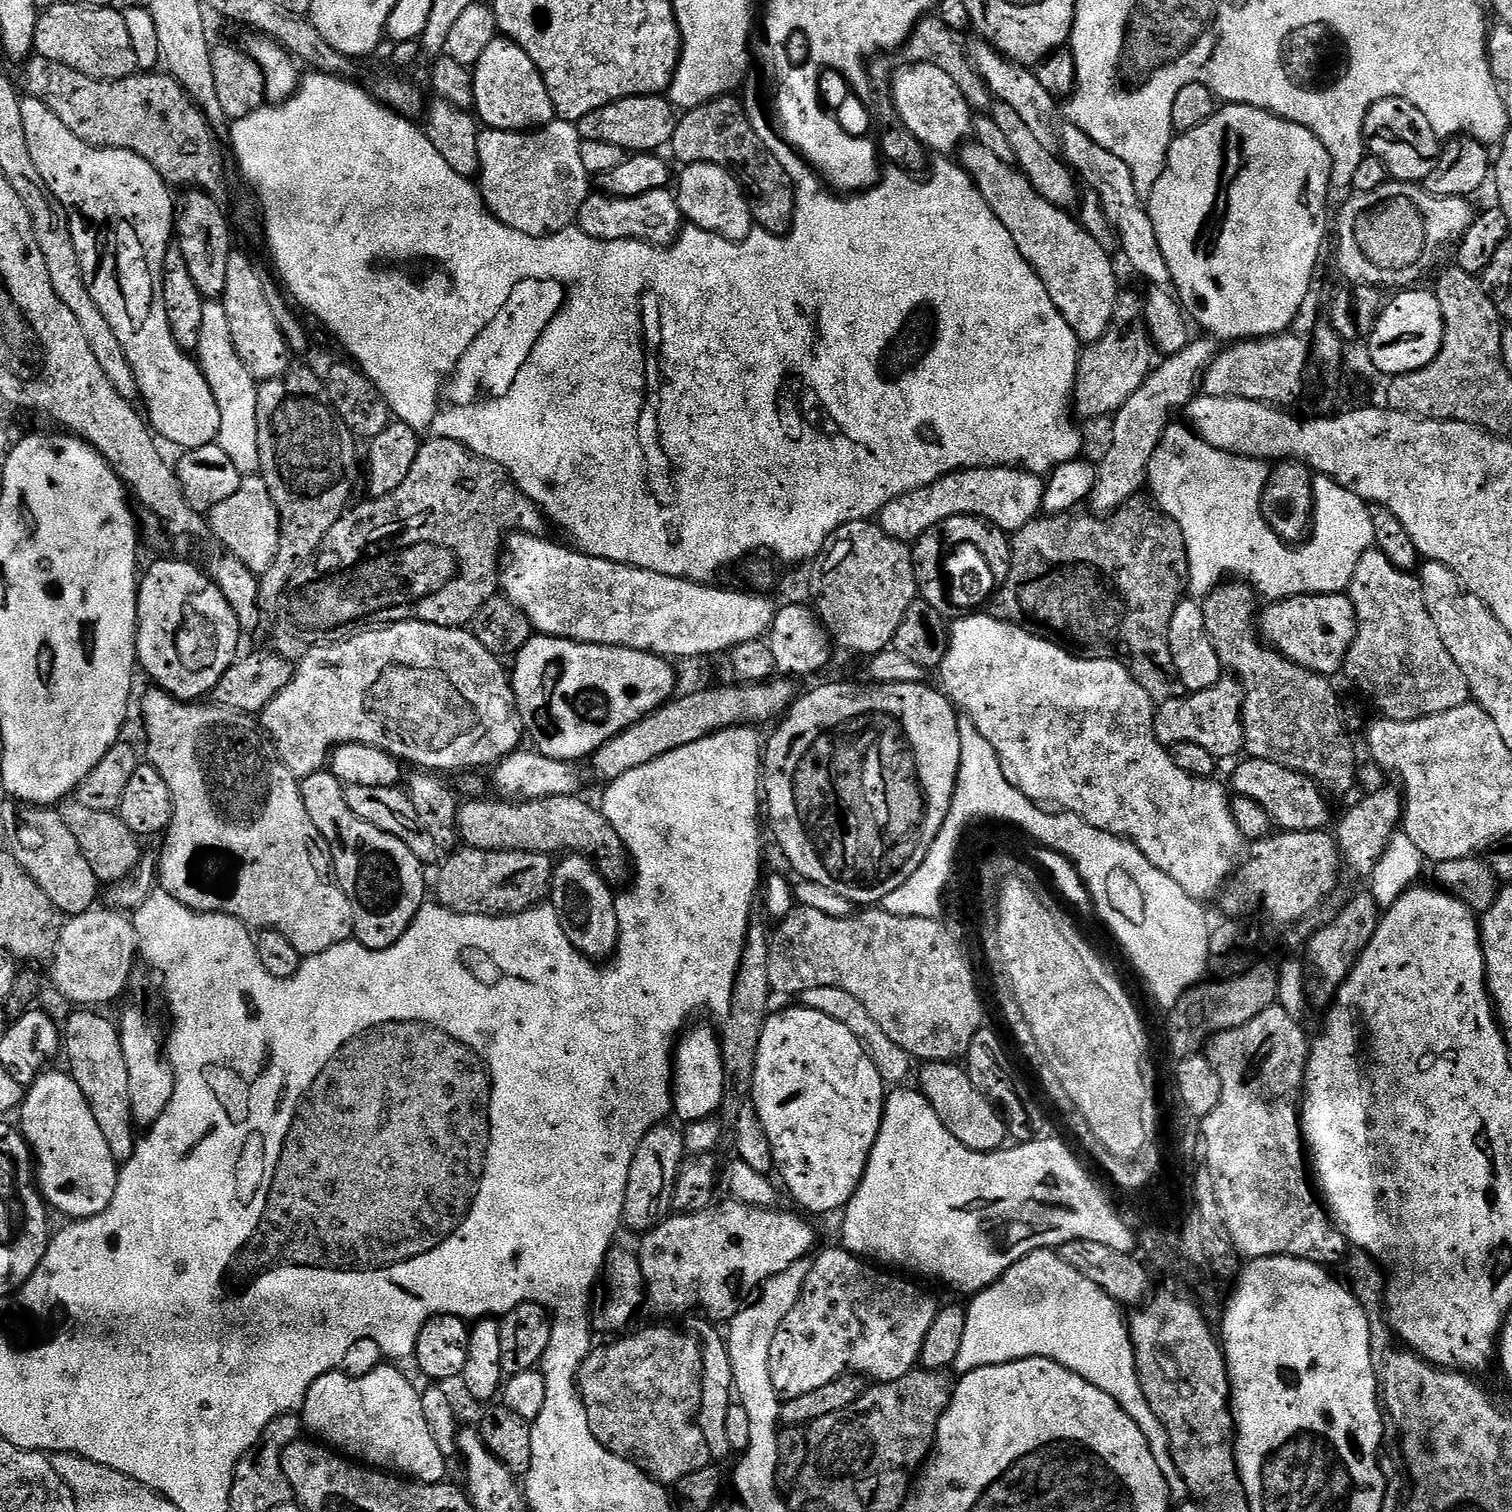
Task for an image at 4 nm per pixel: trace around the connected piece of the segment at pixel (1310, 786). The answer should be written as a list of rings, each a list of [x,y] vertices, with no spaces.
[[[1244,758],[1240,762],[1241,764],[1232,772],[1231,791],[1237,796],[1245,796],[1258,802],[1258,806],[1266,810],[1277,829],[1286,832],[1318,832],[1329,827],[1329,797],[1310,777],[1269,760]]]

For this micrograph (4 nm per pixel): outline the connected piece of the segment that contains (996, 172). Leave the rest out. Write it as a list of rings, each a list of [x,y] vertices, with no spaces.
[[[968,142],[963,145],[959,151],[960,164],[965,168],[963,171],[970,177],[971,183],[975,184],[976,190],[982,194],[984,204],[988,211],[992,212],[1006,226],[1006,234],[1014,238],[1014,246],[1018,246],[1018,254],[1026,258],[1028,265],[1035,270],[1042,286],[1046,286],[1046,294],[1050,294],[1050,302],[1062,314],[1066,326],[1074,330],[1077,340],[1081,345],[1087,346],[1098,342],[1102,334],[1112,324],[1112,311],[1114,302],[1118,295],[1116,288],[1116,272],[1112,269],[1112,260],[1109,249],[1102,247],[1089,232],[1084,229],[1084,225],[1071,211],[1054,206],[1034,190],[1034,186],[1028,181],[1027,176],[1017,167],[1002,162],[994,150],[982,146],[978,142]]]

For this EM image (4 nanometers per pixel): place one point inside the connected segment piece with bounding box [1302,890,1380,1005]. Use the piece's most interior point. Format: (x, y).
(1330, 952)

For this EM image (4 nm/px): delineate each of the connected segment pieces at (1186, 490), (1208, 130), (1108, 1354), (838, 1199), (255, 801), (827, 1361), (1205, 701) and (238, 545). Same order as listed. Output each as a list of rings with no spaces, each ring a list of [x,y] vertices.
[[[1183,423],[1175,424],[1165,428],[1164,435],[1156,443],[1146,469],[1146,484],[1152,487],[1151,499],[1156,507],[1178,522],[1182,538],[1186,538],[1188,583],[1193,597],[1207,596],[1213,588],[1225,583],[1226,578],[1243,578],[1268,602],[1286,600],[1290,596],[1321,596],[1327,592],[1340,594],[1347,589],[1358,562],[1374,548],[1374,525],[1370,523],[1368,501],[1346,490],[1329,476],[1317,475],[1312,482],[1310,535],[1293,546],[1268,525],[1260,509],[1260,499],[1264,497],[1269,474],[1265,461],[1214,450],[1214,446],[1202,442],[1191,428]]]
[[[1229,103],[1228,108],[1221,107],[1206,122],[1202,122],[1202,126],[1198,126],[1189,132],[1179,133],[1173,139],[1171,146],[1168,147],[1168,157],[1164,163],[1162,174],[1158,178],[1158,182],[1154,182],[1154,190],[1146,198],[1146,207],[1150,214],[1150,222],[1154,222],[1154,230],[1158,234],[1158,246],[1162,246],[1162,254],[1166,258],[1166,266],[1170,266],[1170,274],[1172,275],[1172,284],[1174,285],[1175,295],[1178,297],[1183,311],[1187,313],[1193,321],[1197,320],[1202,327],[1205,328],[1209,337],[1215,338],[1217,341],[1223,342],[1243,342],[1245,340],[1259,340],[1265,336],[1278,336],[1289,331],[1288,328],[1296,320],[1296,315],[1300,312],[1300,307],[1308,300],[1308,291],[1312,288],[1312,279],[1316,276],[1316,263],[1320,260],[1320,251],[1324,248],[1324,239],[1330,236],[1330,212],[1328,216],[1328,192],[1330,193],[1330,181],[1332,178],[1332,163],[1330,162],[1330,154],[1326,150],[1326,146],[1322,146],[1322,142],[1314,134],[1310,134],[1310,130],[1306,130],[1306,126],[1298,126],[1289,120],[1283,120],[1281,116],[1275,116],[1273,112],[1267,112],[1261,108],[1254,106],[1246,106],[1245,104]]]
[[[1041,1250],[1031,1252],[1010,1270],[1006,1270],[996,1283],[977,1292],[971,1297],[972,1305],[967,1305],[966,1334],[962,1334],[962,1350],[958,1354],[954,1368],[957,1373],[973,1372],[976,1368],[985,1368],[995,1364],[1012,1364],[1016,1360],[1025,1360],[1035,1356],[1045,1356],[1047,1360],[1066,1366],[1074,1374],[1086,1378],[1090,1386],[1098,1386],[1102,1394],[1110,1394],[1134,1423],[1138,1430],[1146,1434],[1146,1442],[1154,1454],[1154,1462],[1158,1462],[1158,1470],[1166,1478],[1169,1486],[1183,1485],[1182,1474],[1178,1474],[1178,1466],[1174,1466],[1174,1458],[1170,1450],[1170,1438],[1166,1434],[1166,1426],[1150,1410],[1150,1402],[1146,1402],[1146,1394],[1142,1394],[1142,1382],[1136,1369],[1136,1355],[1132,1349],[1132,1336],[1128,1333],[1126,1316],[1123,1316],[1121,1305],[1110,1298],[1090,1278],[1078,1274],[1074,1266],[1062,1262],[1059,1251]]]
[[[803,1006],[796,1008],[784,1008],[781,1012],[773,1011],[765,1022],[765,1028],[762,1030],[761,1041],[758,1043],[757,1062],[754,1066],[753,1088],[750,1095],[750,1101],[755,1106],[758,1118],[765,1127],[766,1136],[770,1140],[770,1146],[773,1150],[773,1162],[775,1171],[784,1179],[784,1184],[788,1187],[788,1192],[801,1204],[799,1207],[805,1213],[808,1212],[836,1212],[847,1208],[850,1198],[858,1190],[858,1186],[864,1177],[864,1171],[868,1165],[868,1156],[872,1153],[874,1142],[878,1138],[880,1123],[884,1117],[884,1102],[886,1099],[886,1085],[884,1079],[880,1076],[878,1066],[873,1062],[872,1055],[869,1054],[864,1043],[842,1022],[834,1022],[830,1014],[822,1014],[822,1010],[814,1010]]]
[[[151,690],[144,696],[140,704],[140,712],[144,715],[144,736],[148,739],[147,763],[153,764],[162,774],[166,786],[170,786],[170,794],[174,798],[174,818],[168,831],[163,833],[164,849],[158,855],[158,884],[165,892],[169,892],[178,902],[196,912],[221,912],[227,916],[238,918],[252,930],[269,928],[285,938],[298,950],[301,958],[317,956],[330,946],[349,943],[353,939],[354,910],[346,898],[346,894],[330,875],[330,860],[326,855],[325,845],[320,839],[314,822],[310,822],[310,814],[306,814],[306,802],[302,802],[300,780],[289,770],[272,747],[263,727],[255,715],[247,712],[235,712],[232,708],[224,708],[218,703],[185,702],[169,696],[163,690]]]
[[[843,1246],[828,1248],[816,1261],[811,1261],[800,1301],[786,1314],[770,1346],[768,1365],[776,1393],[784,1400],[793,1400],[798,1394],[810,1394],[810,1390],[818,1390],[848,1372],[882,1384],[913,1372],[919,1365],[922,1342],[934,1322],[938,1303],[930,1293],[903,1278],[908,1279],[865,1262]]]
[[[1222,678],[1214,682],[1214,686],[1201,692],[1188,692],[1184,695],[1173,696],[1171,700],[1159,701],[1155,705],[1154,734],[1158,742],[1165,746],[1178,742],[1195,742],[1198,746],[1203,746],[1205,750],[1210,750],[1210,754],[1214,754],[1220,762],[1230,759],[1231,756],[1239,757],[1244,747],[1244,722],[1240,718],[1241,703],[1240,681],[1235,678]]]
[[[259,474],[243,477],[238,490],[234,490],[234,494],[230,494],[230,498],[226,498],[226,502],[218,502],[218,506],[211,508],[206,514],[206,519],[208,521],[208,532],[211,535],[216,535],[217,542],[224,547],[221,549],[225,553],[237,556],[251,572],[257,574],[265,572],[270,566],[270,562],[274,562],[274,554],[278,554],[280,519],[274,502],[268,497],[266,482]]]

